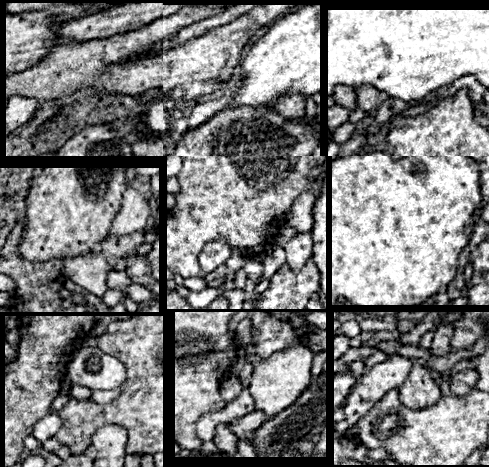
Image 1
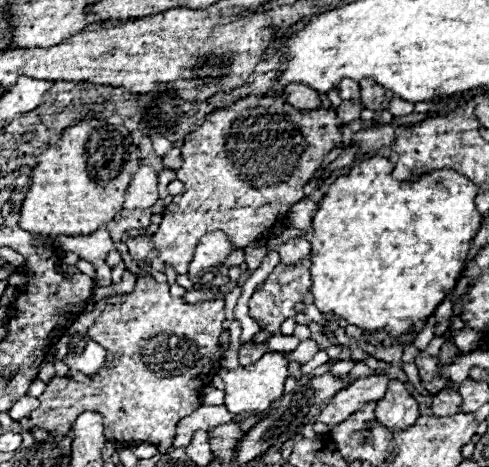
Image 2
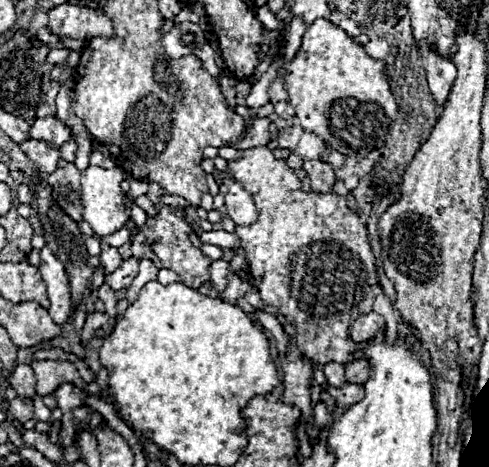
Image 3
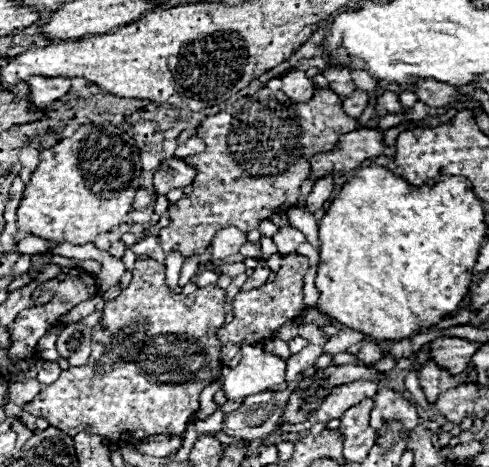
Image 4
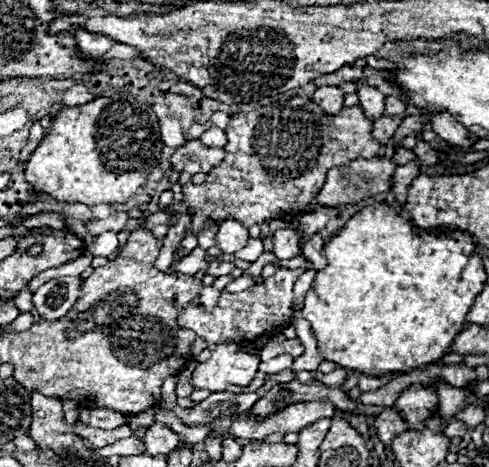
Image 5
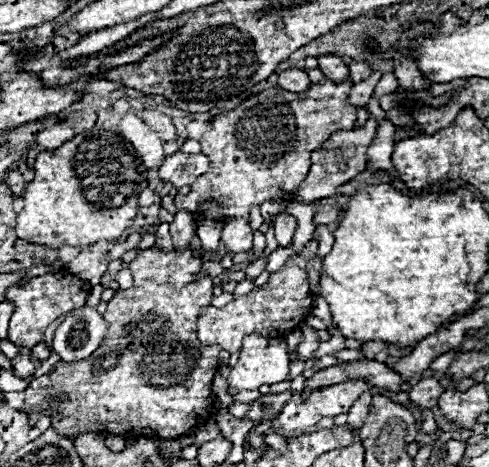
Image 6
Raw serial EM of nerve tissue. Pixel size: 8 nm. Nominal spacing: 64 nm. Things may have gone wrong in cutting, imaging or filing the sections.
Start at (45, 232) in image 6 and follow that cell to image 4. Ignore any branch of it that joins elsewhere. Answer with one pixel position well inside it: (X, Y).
(86, 186)

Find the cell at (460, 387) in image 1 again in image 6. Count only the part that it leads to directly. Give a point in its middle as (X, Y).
(461, 408)

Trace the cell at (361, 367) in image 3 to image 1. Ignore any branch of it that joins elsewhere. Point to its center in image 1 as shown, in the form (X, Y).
(345, 97)

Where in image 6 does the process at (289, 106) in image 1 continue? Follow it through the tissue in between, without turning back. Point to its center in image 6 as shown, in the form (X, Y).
(295, 81)

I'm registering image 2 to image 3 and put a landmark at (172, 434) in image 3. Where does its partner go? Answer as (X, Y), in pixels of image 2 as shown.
(458, 245)

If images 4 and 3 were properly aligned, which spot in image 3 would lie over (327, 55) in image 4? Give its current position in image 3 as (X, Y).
(391, 364)

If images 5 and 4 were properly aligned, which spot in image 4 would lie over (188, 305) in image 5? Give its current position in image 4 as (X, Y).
(206, 316)

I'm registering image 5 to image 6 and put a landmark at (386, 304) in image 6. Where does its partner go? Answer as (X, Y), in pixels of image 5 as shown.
(366, 335)

